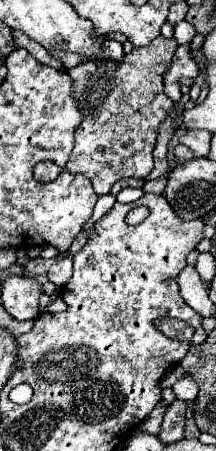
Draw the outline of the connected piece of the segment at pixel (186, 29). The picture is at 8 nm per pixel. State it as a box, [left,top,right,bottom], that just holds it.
[174,20,196,44]

